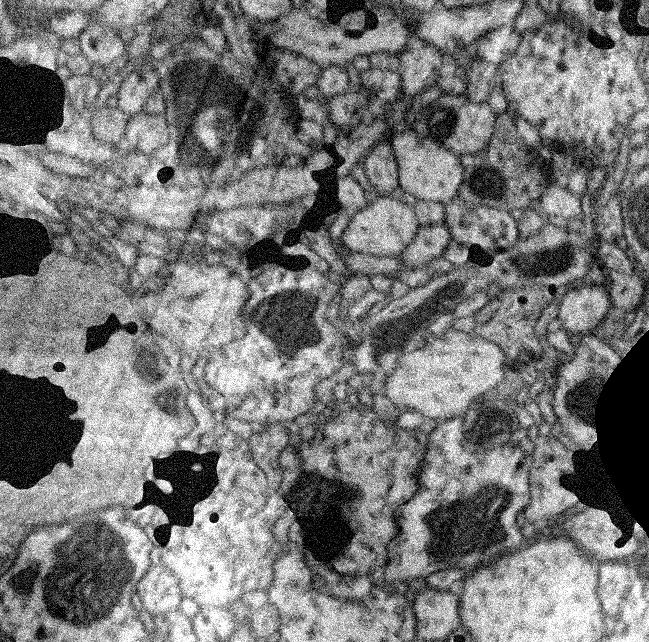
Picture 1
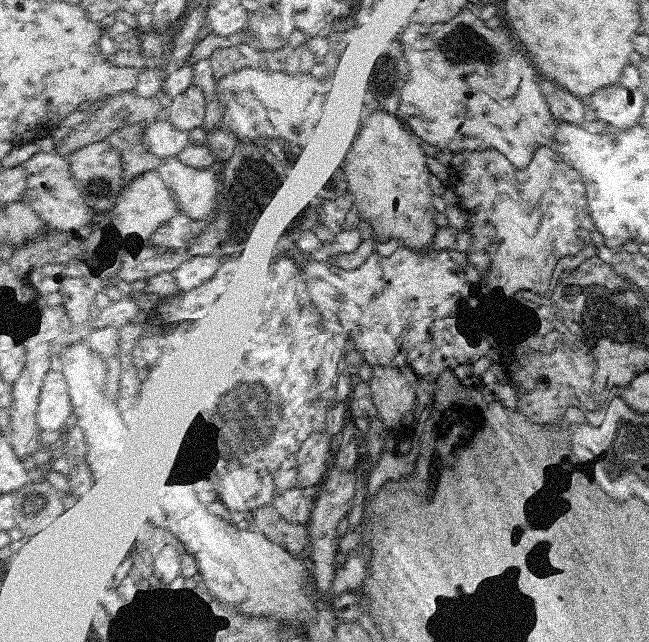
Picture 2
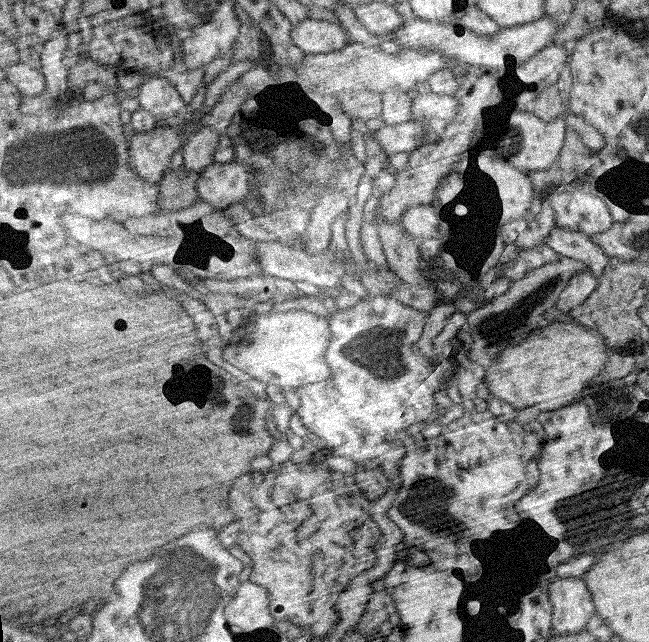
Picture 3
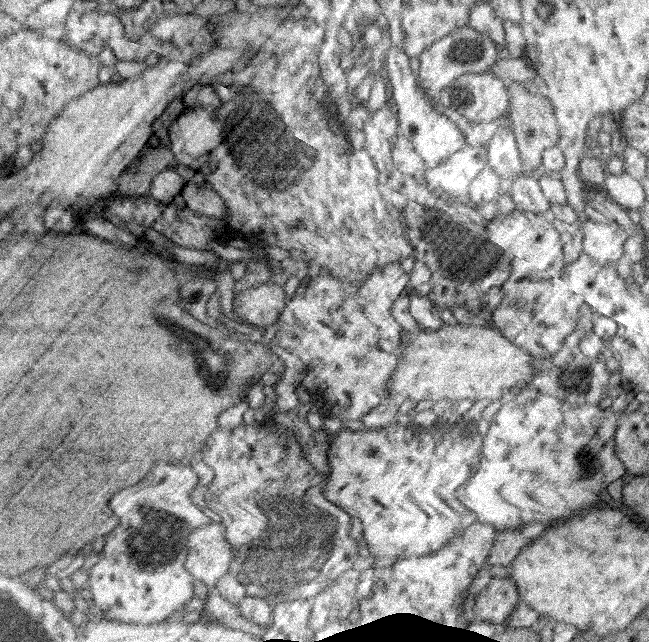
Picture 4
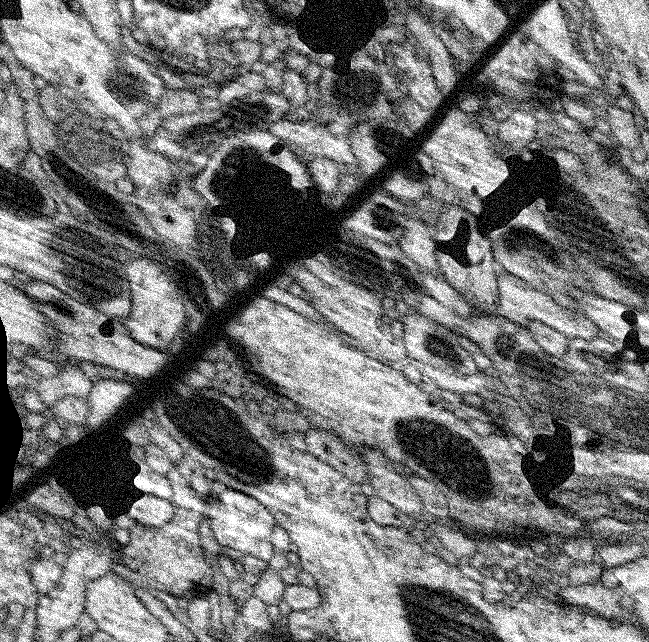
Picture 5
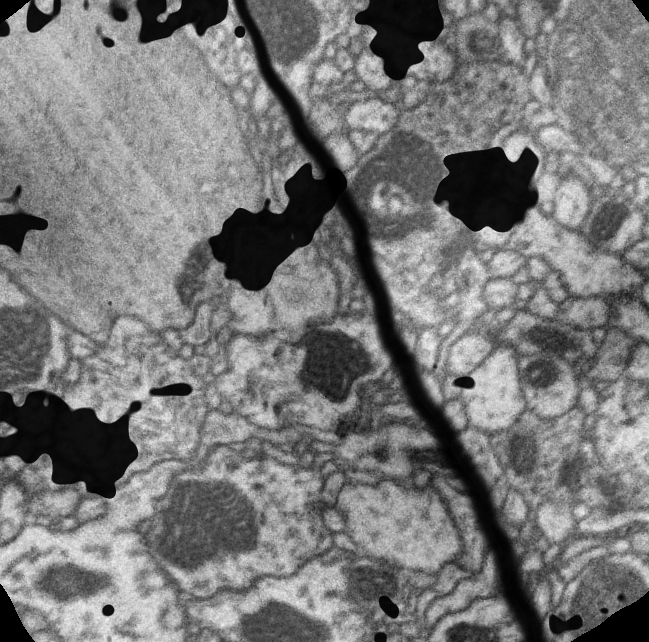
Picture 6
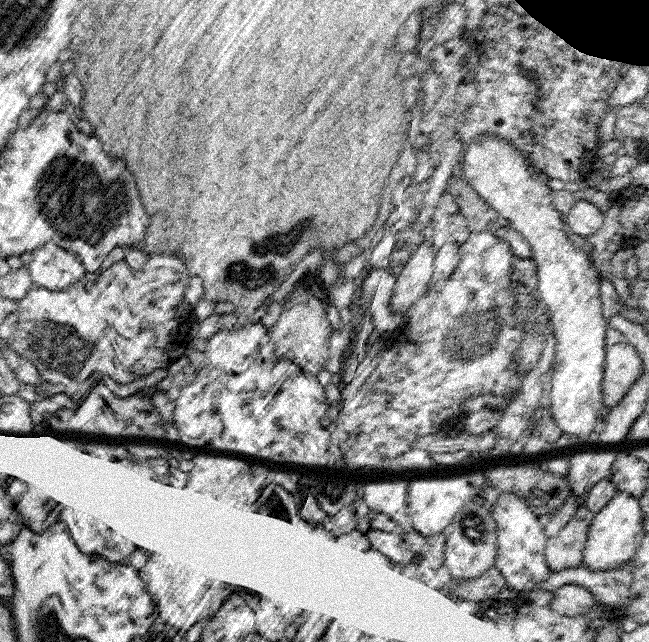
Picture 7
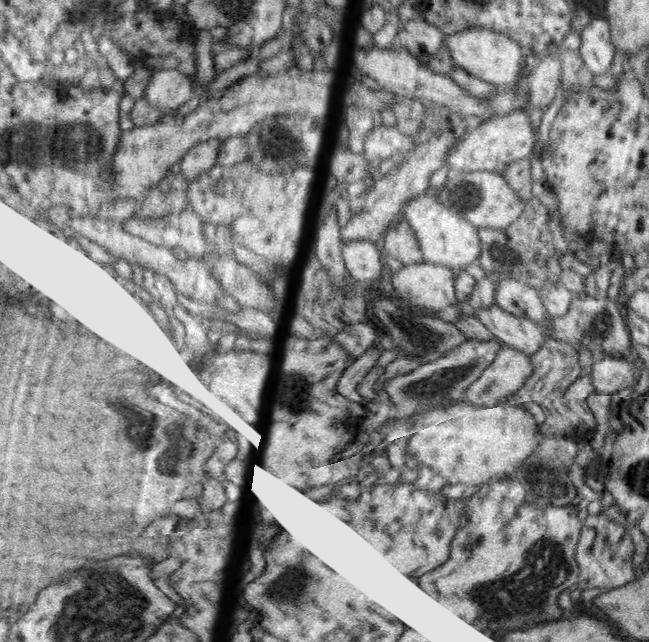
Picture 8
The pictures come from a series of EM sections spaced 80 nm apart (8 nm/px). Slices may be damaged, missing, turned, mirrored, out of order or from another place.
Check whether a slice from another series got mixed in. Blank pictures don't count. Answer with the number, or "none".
5

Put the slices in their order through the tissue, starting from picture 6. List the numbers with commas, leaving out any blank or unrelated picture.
6, 1, 3, 8, 7, 2, 4

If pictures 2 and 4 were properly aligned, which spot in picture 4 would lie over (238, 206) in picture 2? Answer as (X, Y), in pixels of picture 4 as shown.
(455, 233)

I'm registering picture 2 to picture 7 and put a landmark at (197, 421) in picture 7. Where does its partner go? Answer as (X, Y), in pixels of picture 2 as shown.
(445, 280)

